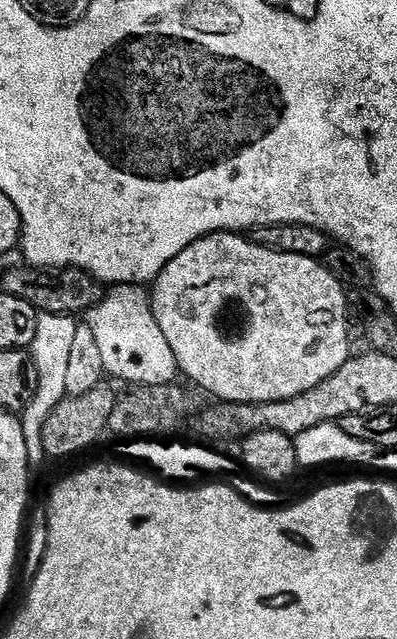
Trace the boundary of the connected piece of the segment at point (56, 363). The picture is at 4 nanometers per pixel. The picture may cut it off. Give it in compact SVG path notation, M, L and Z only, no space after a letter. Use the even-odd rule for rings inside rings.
M51 312L41 313L36 322L36 338L32 338L28 351L30 357L34 359L38 385L32 402L28 402L26 409L20 413L22 429L24 430L24 442L28 446L28 458L31 465L34 466L38 466L41 460L45 461L47 459L44 442L42 441L44 422L48 422L48 414L52 414L52 410L56 410L56 406L60 406L60 402L67 397L66 372L78 325L79 321L74 316L52 314Z

